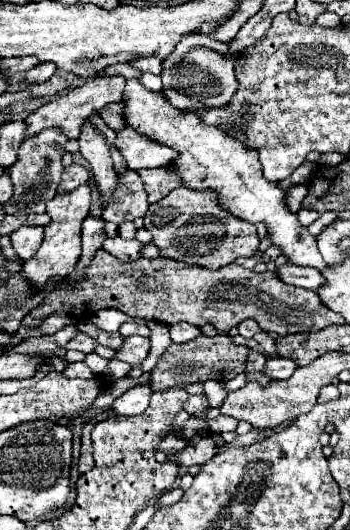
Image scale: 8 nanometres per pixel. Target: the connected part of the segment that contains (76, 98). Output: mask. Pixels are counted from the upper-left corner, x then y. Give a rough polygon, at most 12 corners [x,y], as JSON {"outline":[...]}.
{"outline":[[92,77],[26,117],[26,137],[78,139],[92,111],[122,101],[126,77]]}

